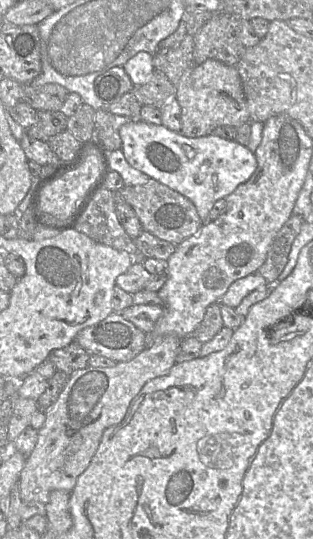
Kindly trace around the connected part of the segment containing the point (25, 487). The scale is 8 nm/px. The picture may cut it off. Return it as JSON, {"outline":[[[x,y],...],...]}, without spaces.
{"outline":[[[168,335],[150,343],[140,354],[127,362],[118,362],[113,367],[87,366],[69,375],[68,381],[55,401],[45,411],[45,422],[38,430],[37,443],[26,458],[20,473],[18,485],[21,500],[48,503],[53,490],[71,492],[79,476],[87,469],[94,457],[103,432],[110,426],[123,421],[131,401],[139,394],[143,386],[150,380],[168,374],[176,364],[176,357],[182,339]]]}

